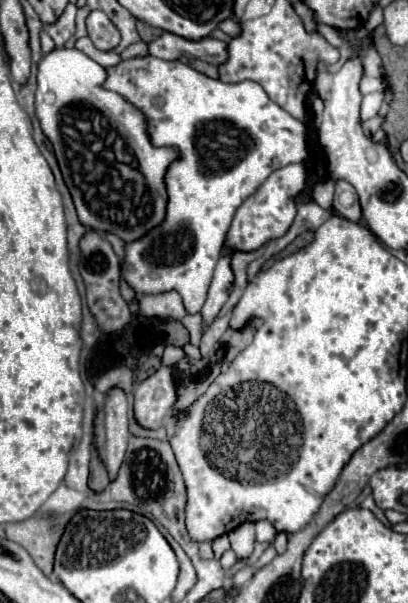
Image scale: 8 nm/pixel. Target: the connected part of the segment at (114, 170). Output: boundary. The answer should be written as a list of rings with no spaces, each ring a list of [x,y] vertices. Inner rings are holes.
[[[53,48],[37,62],[37,92],[35,114],[43,134],[55,150],[65,186],[71,192],[79,222],[93,230],[103,230],[119,236],[123,242],[135,242],[153,228],[165,222],[167,210],[167,168],[181,158],[175,146],[153,146],[147,132],[147,120],[141,110],[129,104],[121,94],[103,88],[107,70],[77,48]]]

